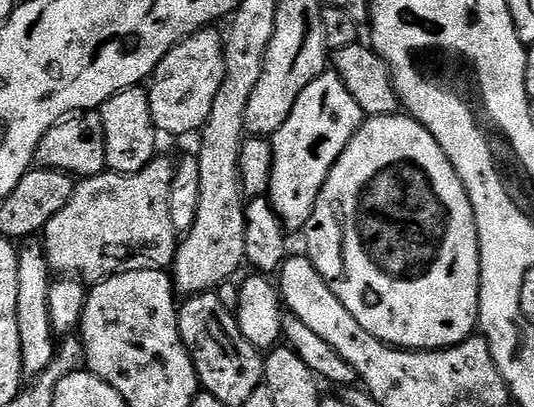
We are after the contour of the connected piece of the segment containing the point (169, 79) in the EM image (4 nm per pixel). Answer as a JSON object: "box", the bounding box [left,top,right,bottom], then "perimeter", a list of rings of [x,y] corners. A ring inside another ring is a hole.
{"box":[147,30,224,136],"perimeter":[[[216,30],[196,32],[186,37],[182,43],[174,45],[152,73],[150,77],[152,88],[147,89],[150,114],[161,133],[169,132],[172,136],[184,136],[187,132],[199,133],[210,118],[210,106],[214,106],[214,97],[218,95],[218,86],[222,86],[224,77],[224,41],[221,33],[212,31]]]}

